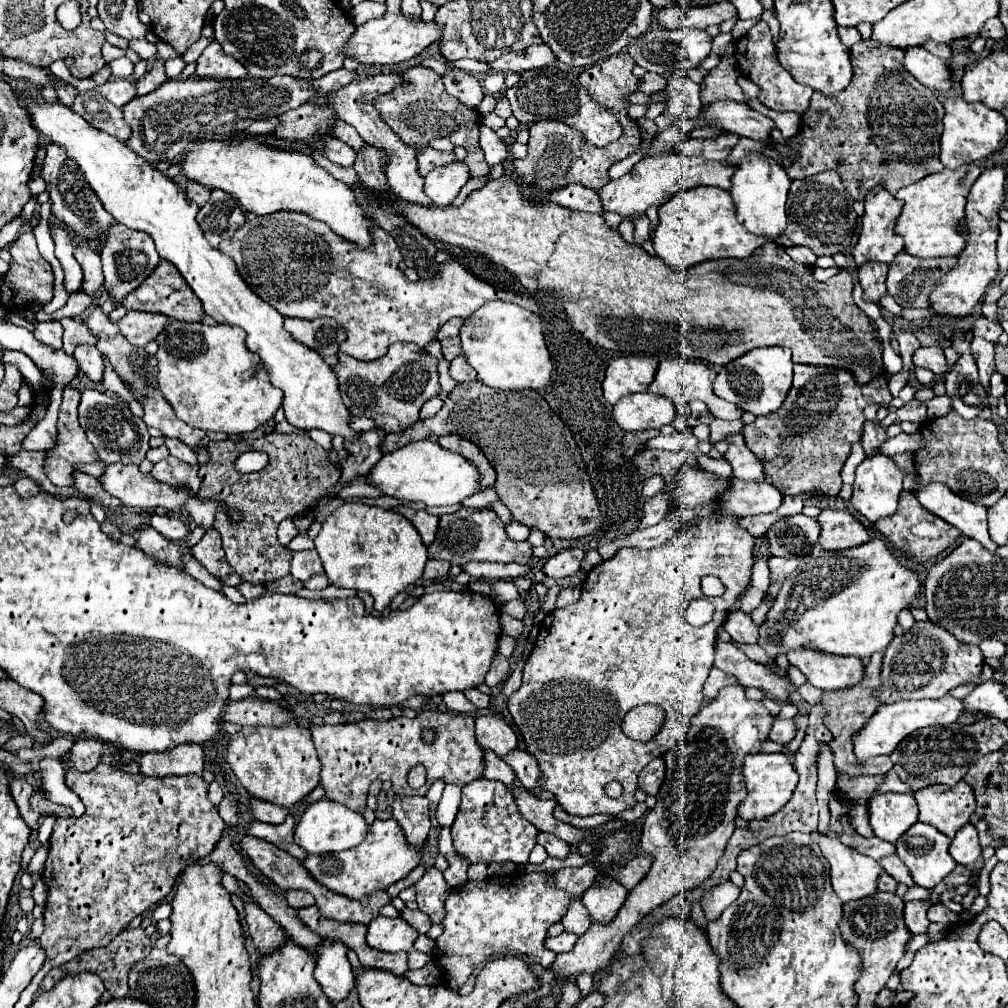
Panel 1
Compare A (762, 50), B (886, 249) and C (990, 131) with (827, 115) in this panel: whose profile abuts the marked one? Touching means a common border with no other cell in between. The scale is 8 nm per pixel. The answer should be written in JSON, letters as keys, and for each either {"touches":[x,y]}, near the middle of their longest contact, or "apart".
{"A":{"touches":[808,105]},"B":{"touches":[878,185]},"C":{"touches":[940,136]}}

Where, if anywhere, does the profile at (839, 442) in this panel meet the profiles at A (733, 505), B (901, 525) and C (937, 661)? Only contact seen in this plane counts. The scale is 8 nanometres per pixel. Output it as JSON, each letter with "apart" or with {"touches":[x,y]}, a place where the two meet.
{"A":{"touches":[775,487]},"B":"apart","C":"apart"}

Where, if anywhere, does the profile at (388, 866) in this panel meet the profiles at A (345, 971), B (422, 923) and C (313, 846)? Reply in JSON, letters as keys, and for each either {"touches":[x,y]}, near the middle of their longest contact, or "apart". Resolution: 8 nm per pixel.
{"A":"apart","B":"apart","C":{"touches":[345,850]}}

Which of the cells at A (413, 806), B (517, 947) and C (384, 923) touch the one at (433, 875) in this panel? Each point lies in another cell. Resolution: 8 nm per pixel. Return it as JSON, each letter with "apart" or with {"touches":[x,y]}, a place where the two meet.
{"A":"apart","B":{"touches":[444,906]},"C":"apart"}

